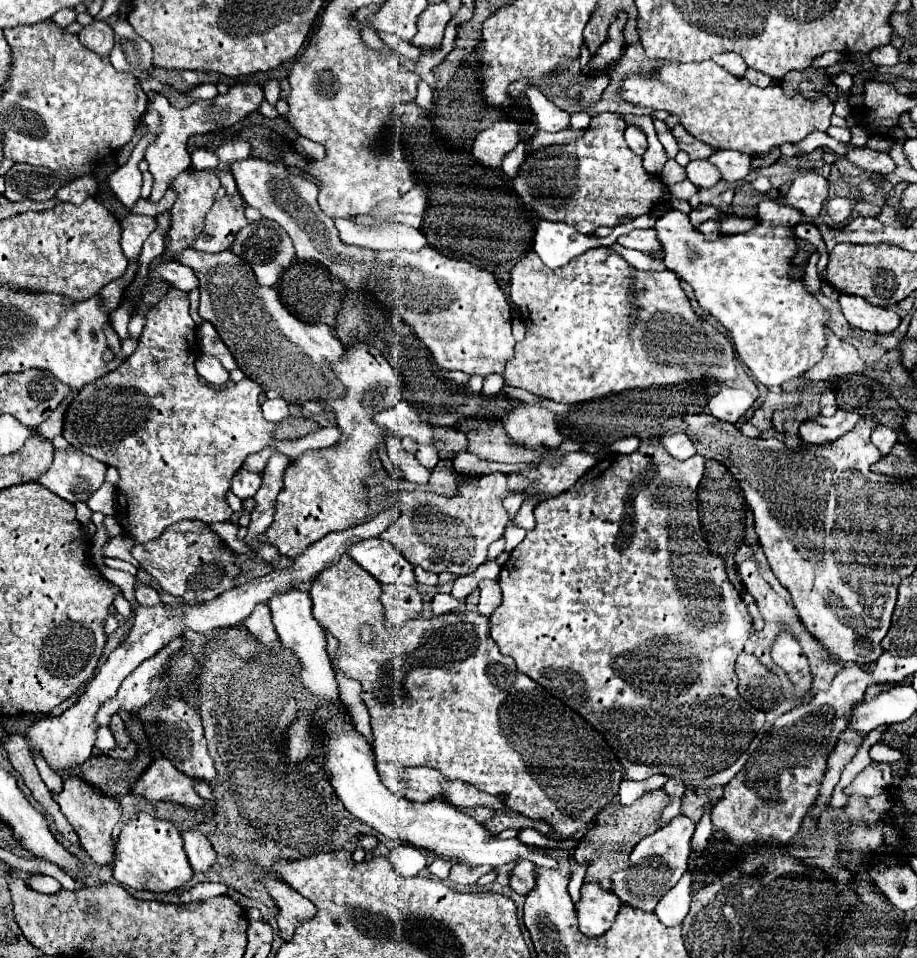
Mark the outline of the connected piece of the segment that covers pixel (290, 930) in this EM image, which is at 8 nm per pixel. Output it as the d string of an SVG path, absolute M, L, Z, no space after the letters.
M268 880L266 890L276 900L280 912L278 912L278 926L280 936L284 940L290 940L298 928L298 924L312 920L318 912L310 900L306 900L300 892L294 892L286 882L280 880Z

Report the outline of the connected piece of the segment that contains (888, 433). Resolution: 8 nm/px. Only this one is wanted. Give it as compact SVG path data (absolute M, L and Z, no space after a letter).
M878 426L872 432L872 444L876 444L880 448L880 452L886 456L892 450L892 446L896 444L896 432L888 426Z

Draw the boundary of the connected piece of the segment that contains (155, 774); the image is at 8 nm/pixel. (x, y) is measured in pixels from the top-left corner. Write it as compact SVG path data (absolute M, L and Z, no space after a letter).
M158 754L150 768L138 778L132 792L148 800L172 800L186 806L204 804L204 800L194 792L192 780L182 776L182 772L178 772L170 760L162 758L162 754Z

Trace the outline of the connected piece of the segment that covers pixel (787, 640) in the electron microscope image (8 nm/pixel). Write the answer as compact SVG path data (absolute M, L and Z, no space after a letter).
M784 632L780 640L774 642L772 646L772 660L790 674L790 680L794 682L794 696L802 696L804 692L810 690L810 668L808 660L800 648L800 644Z

